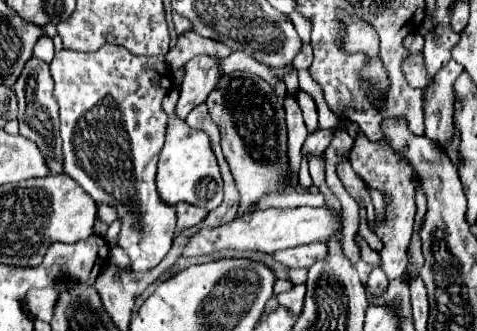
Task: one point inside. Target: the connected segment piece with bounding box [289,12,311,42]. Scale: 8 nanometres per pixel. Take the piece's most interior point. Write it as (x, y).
(303, 28)

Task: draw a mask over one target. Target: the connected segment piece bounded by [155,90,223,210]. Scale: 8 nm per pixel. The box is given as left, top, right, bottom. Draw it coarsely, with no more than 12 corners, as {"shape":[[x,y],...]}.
{"shape":[[175,116],[159,154],[157,192],[165,204],[215,210],[223,180],[205,132]]}

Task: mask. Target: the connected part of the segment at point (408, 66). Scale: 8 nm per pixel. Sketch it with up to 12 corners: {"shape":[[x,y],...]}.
{"shape":[[422,52],[405,59],[403,72],[413,88],[427,88]]}

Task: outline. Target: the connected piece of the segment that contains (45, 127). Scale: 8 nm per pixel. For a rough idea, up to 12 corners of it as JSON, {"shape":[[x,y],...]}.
{"shape":[[31,58],[13,90],[19,134],[63,172],[49,64]]}

